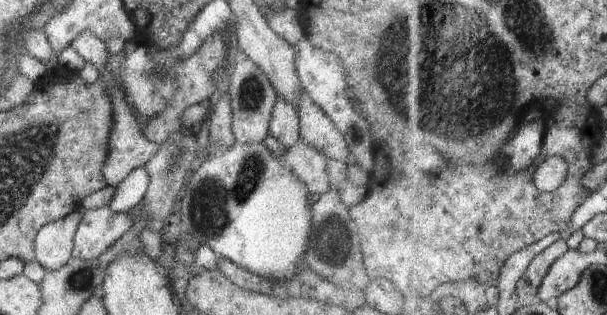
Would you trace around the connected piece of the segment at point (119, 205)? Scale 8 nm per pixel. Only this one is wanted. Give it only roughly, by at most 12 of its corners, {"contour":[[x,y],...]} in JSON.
{"contour":[[133,170],[116,188],[112,212],[135,210],[148,192],[150,175]]}

